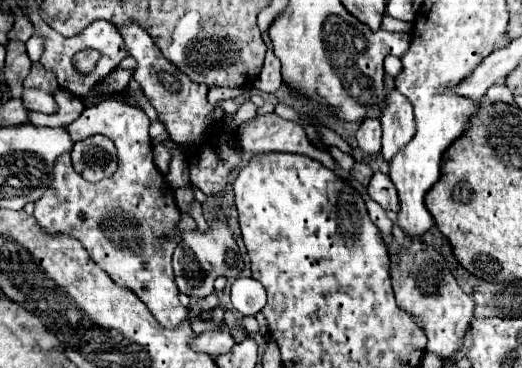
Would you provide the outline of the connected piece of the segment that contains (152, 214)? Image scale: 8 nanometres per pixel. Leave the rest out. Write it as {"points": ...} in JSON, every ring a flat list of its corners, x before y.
{"points":[[105,98,67,126,73,142,101,134,111,138,117,148,117,172,101,182,87,182,75,174,70,153,63,154,55,166,55,180,35,202,35,220,47,232,63,232,77,238,93,262,103,268,117,284,135,292,155,320,173,330,189,318,189,310,179,302,171,266,173,246,177,244,175,224,179,208,165,176,153,164,149,138,149,118,139,106]]}

